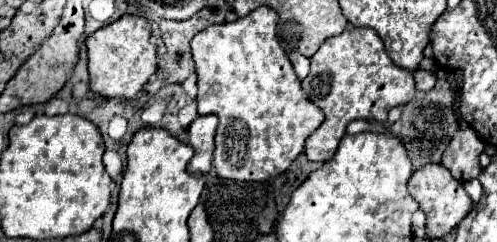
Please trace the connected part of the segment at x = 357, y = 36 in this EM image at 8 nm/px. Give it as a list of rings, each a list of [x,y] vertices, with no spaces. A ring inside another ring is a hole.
[[[348,28],[342,34],[328,38],[310,60],[312,68],[302,80],[302,90],[308,94],[310,102],[326,114],[322,126],[306,140],[304,154],[312,162],[326,162],[334,156],[338,142],[352,120],[386,122],[386,116],[394,106],[408,104],[416,94],[414,74],[398,68],[390,60],[382,40],[370,28]]]

